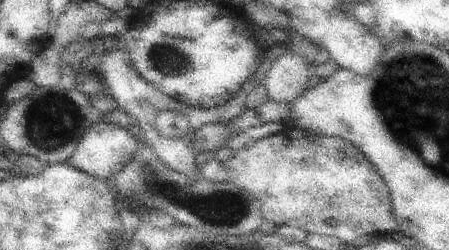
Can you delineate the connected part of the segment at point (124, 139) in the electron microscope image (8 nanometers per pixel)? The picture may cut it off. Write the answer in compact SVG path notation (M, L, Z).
M95 115L91 127L89 127L87 133L84 133L83 139L75 148L69 163L89 175L108 180L110 177L115 178L121 173L123 167L136 154L137 148L138 140L129 133L128 129L113 123L104 123L98 115Z

